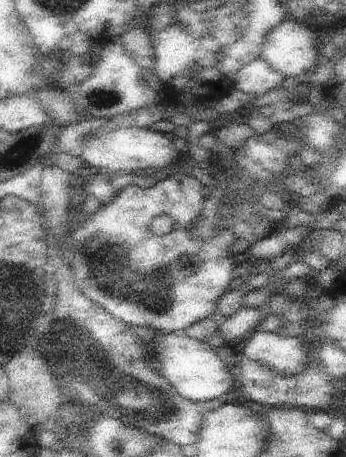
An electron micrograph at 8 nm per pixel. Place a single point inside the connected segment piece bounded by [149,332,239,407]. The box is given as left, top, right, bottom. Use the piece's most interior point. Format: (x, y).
(192, 368)

